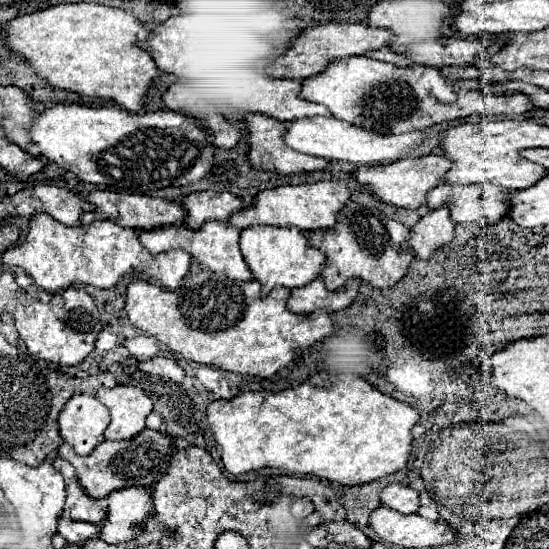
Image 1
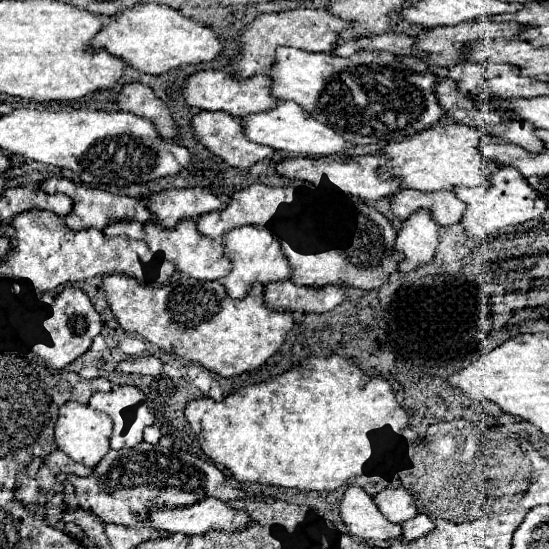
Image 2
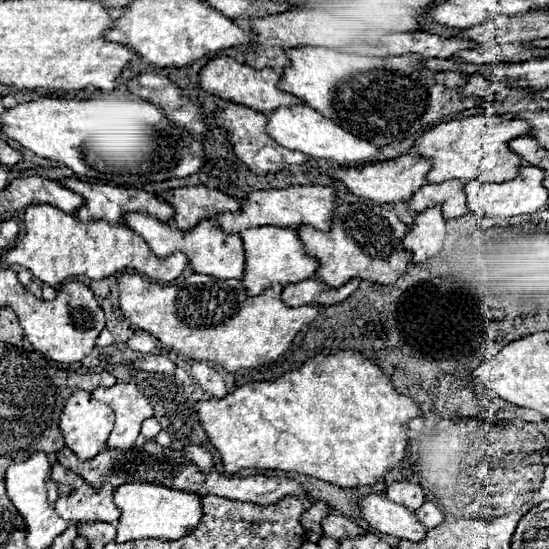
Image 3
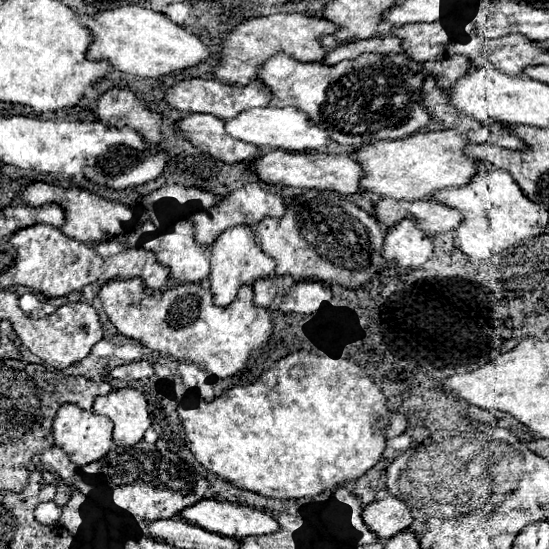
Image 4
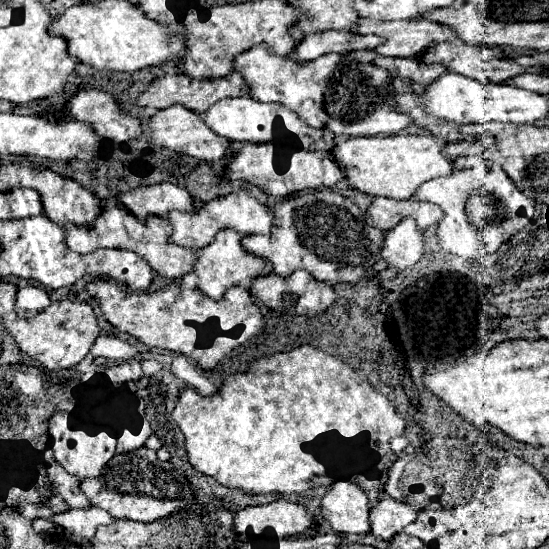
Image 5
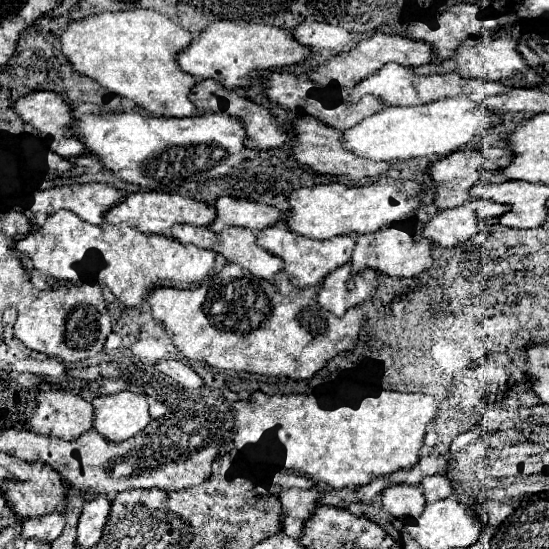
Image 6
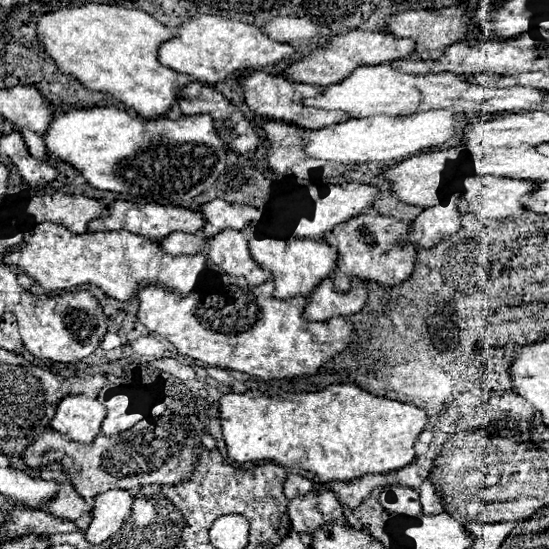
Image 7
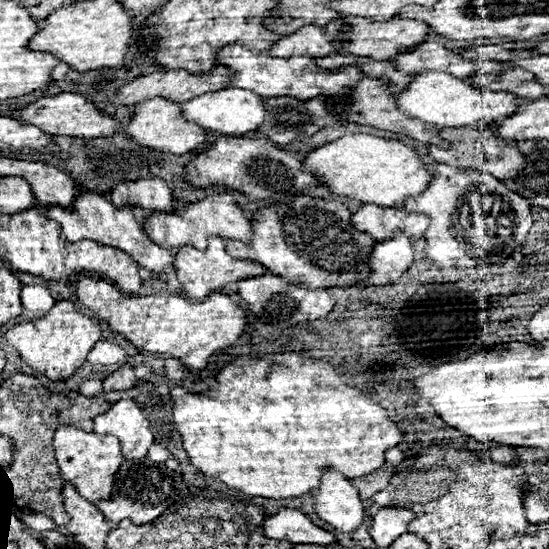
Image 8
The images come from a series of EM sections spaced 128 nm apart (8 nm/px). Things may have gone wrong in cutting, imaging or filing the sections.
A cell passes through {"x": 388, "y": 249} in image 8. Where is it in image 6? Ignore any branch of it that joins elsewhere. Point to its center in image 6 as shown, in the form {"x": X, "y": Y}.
{"x": 450, "y": 228}

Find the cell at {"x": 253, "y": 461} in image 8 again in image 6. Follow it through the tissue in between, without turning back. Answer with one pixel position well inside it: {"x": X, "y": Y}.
{"x": 346, "y": 439}

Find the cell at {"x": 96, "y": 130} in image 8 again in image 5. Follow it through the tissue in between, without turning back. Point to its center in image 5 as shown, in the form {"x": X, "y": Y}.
{"x": 96, "y": 107}

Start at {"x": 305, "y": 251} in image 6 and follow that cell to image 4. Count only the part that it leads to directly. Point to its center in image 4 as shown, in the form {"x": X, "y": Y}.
{"x": 235, "y": 258}

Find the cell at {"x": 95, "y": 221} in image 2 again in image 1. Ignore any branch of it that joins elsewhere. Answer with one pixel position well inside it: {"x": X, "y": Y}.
{"x": 130, "y": 211}

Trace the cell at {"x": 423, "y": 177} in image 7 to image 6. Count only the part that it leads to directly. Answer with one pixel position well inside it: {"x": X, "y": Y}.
{"x": 454, "y": 176}

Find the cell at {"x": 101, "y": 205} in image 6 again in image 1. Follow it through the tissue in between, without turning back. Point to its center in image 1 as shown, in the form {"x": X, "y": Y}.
{"x": 63, "y": 204}

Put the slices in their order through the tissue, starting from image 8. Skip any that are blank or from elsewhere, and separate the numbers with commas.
8, 5, 4, 2, 3, 1, 7, 6

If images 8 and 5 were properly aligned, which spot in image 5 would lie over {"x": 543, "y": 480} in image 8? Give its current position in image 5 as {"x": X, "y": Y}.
{"x": 539, "y": 484}

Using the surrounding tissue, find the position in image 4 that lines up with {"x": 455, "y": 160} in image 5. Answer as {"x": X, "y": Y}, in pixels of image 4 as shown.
{"x": 458, "y": 165}

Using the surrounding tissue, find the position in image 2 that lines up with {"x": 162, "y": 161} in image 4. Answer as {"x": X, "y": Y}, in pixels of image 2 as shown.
{"x": 153, "y": 158}

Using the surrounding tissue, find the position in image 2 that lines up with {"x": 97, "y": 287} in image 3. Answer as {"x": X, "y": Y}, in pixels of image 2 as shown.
{"x": 93, "y": 292}

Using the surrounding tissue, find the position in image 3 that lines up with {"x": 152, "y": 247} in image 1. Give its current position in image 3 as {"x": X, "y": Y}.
{"x": 155, "y": 245}

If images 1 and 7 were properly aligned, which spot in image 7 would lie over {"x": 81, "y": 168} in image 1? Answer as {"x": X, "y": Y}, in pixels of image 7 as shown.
{"x": 80, "y": 174}

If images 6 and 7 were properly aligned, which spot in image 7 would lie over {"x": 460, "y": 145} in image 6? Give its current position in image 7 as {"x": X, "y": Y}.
{"x": 457, "y": 141}

